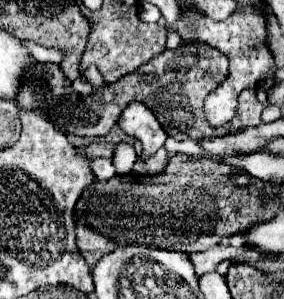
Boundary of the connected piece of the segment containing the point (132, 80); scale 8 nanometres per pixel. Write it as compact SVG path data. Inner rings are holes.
M182 43L176 49L168 49L160 53L156 59L150 63L144 63L140 71L134 71L132 75L116 81L116 83L106 83L100 91L94 91L88 97L80 97L72 91L72 81L66 79L62 69L52 63L40 63L36 71L32 73L32 79L28 79L20 91L20 107L22 109L40 109L48 111L52 119L56 119L56 127L64 133L74 133L74 135L106 135L112 125L118 121L120 113L130 101L140 101L144 103L154 117L160 121L164 131L182 141L182 139L212 139L212 137L222 137L224 133L230 131L240 131L246 127L258 127L262 123L262 105L256 97L256 87L246 89L240 95L238 103L238 115L232 123L212 129L208 121L204 119L204 99L210 91L214 91L228 75L228 59L224 53L216 51L208 43Z

